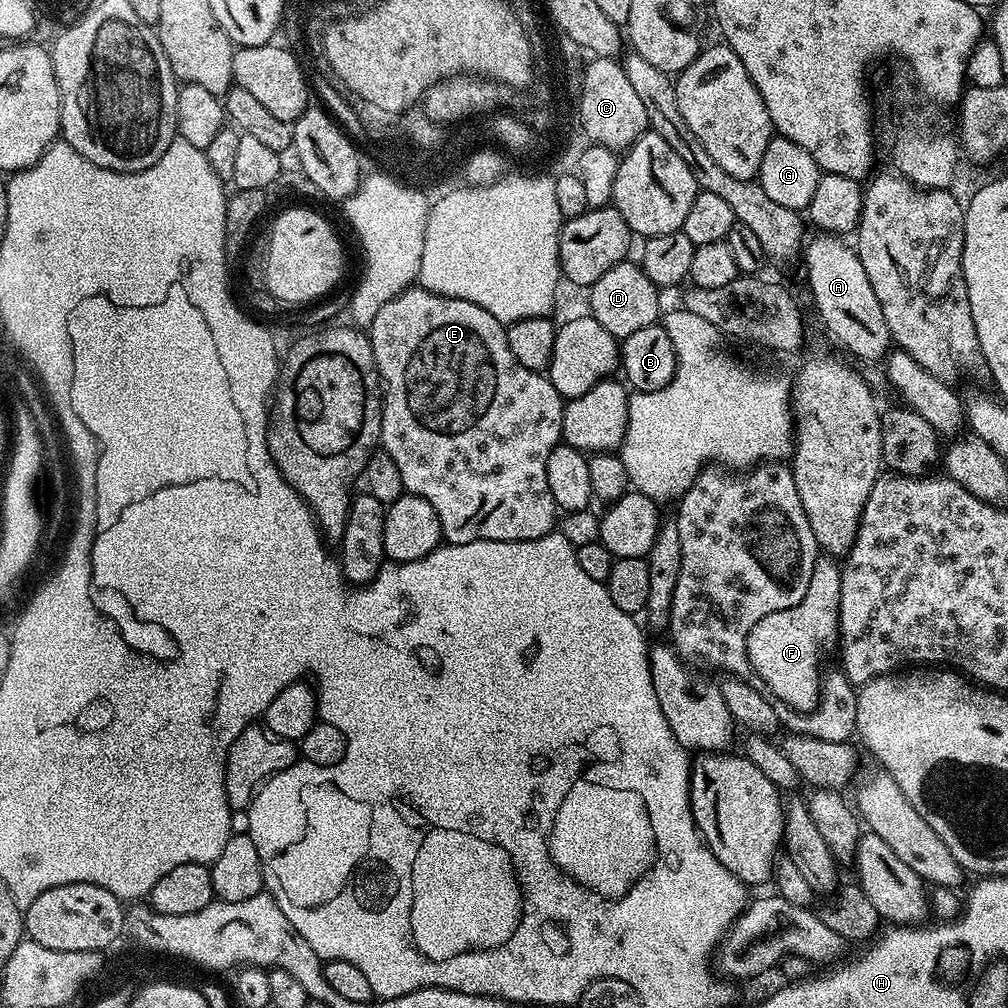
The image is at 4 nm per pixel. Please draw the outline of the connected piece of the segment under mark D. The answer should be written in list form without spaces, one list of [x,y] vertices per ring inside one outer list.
[[[628,258],[606,270],[606,274],[598,278],[598,282],[591,284],[588,294],[588,304],[592,307],[589,308],[590,315],[598,322],[602,322],[602,326],[606,326],[606,330],[610,330],[610,334],[617,338],[635,334],[637,330],[657,323],[662,316],[661,293],[656,284],[650,282],[650,278],[639,263],[632,261],[631,264],[631,259]]]

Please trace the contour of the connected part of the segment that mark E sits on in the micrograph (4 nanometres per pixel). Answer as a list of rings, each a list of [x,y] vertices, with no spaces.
[[[413,286],[395,296],[390,302],[386,302],[382,310],[378,310],[366,335],[372,341],[376,371],[380,373],[382,381],[379,443],[383,452],[394,458],[394,463],[402,474],[405,493],[426,498],[426,502],[434,506],[434,514],[438,514],[441,537],[450,544],[465,544],[475,540],[533,540],[553,531],[558,524],[558,509],[554,502],[554,494],[550,494],[546,462],[556,445],[561,443],[564,434],[566,401],[558,394],[558,390],[554,390],[547,375],[526,370],[526,366],[522,366],[522,362],[518,362],[514,354],[510,354],[505,325],[501,324],[498,318],[494,318],[494,314],[490,314],[474,302],[440,296],[428,292],[421,286]]]

